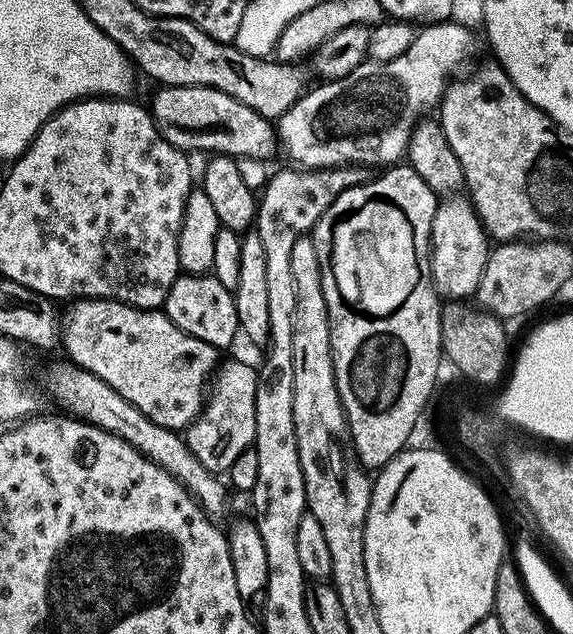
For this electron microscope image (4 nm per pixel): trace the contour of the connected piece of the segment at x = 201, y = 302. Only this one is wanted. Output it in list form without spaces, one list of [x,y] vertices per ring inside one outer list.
[[[180,274],[169,290],[162,311],[167,313],[171,321],[176,324],[185,335],[201,338],[216,350],[223,350],[234,342],[235,336],[240,335],[237,306],[232,289],[227,288],[214,274],[202,276],[188,276]]]

